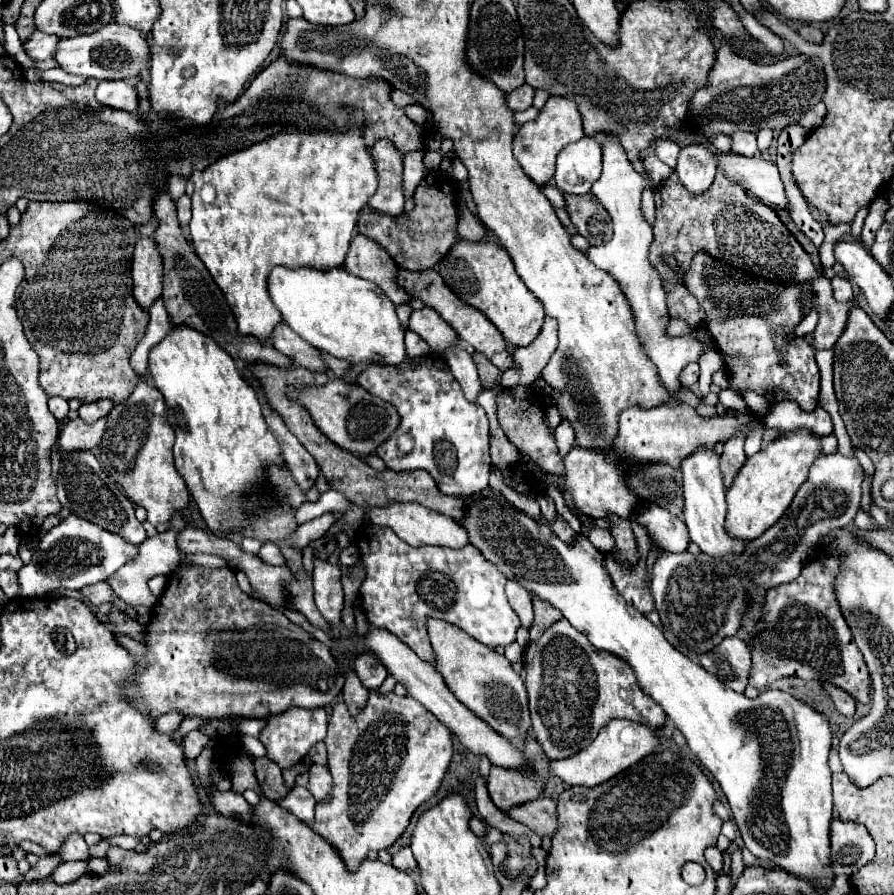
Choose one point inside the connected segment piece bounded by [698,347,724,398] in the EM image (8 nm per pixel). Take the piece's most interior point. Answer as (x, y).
(711, 360)

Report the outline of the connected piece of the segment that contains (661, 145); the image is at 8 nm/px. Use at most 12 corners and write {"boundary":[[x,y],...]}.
{"boundary":[[656,139],[654,155],[670,167],[676,167],[680,151],[670,139]]}

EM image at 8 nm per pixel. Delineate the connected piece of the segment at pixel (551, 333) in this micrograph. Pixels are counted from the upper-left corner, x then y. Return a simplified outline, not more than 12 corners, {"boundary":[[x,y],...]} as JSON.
{"boundary":[[546,317],[538,337],[514,351],[518,367],[498,387],[530,387],[558,347],[556,321]]}

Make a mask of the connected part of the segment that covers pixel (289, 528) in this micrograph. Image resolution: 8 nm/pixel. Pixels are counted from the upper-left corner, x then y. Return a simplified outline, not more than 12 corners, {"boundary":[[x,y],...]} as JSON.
{"boundary":[[172,325],[148,373],[210,531],[286,541],[288,505],[242,495],[284,459],[210,337]]}

